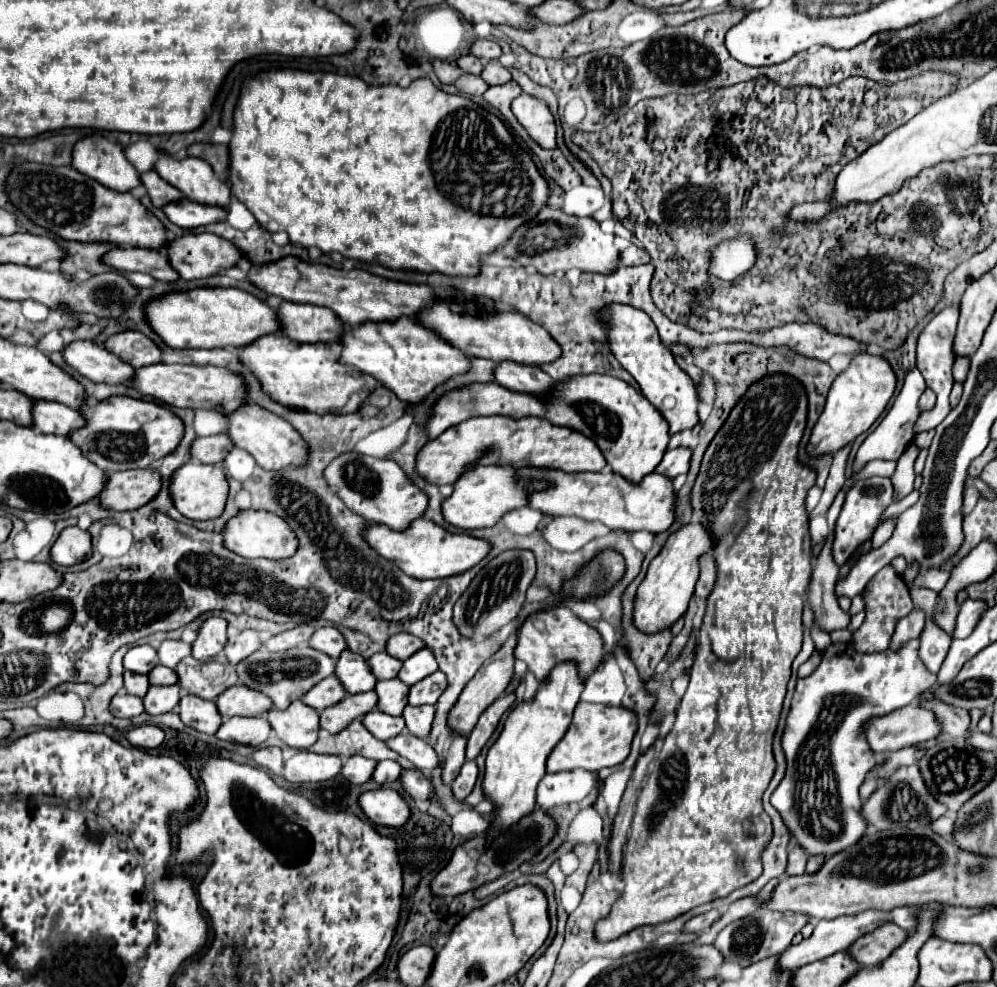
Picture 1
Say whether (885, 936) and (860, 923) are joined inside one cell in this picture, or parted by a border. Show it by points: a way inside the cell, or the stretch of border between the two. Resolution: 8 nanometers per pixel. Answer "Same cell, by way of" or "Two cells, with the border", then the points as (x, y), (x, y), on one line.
Two cells, with the border (848, 951), (859, 938), (884, 926), (884, 923), (895, 923), (899, 928), (910, 933)

